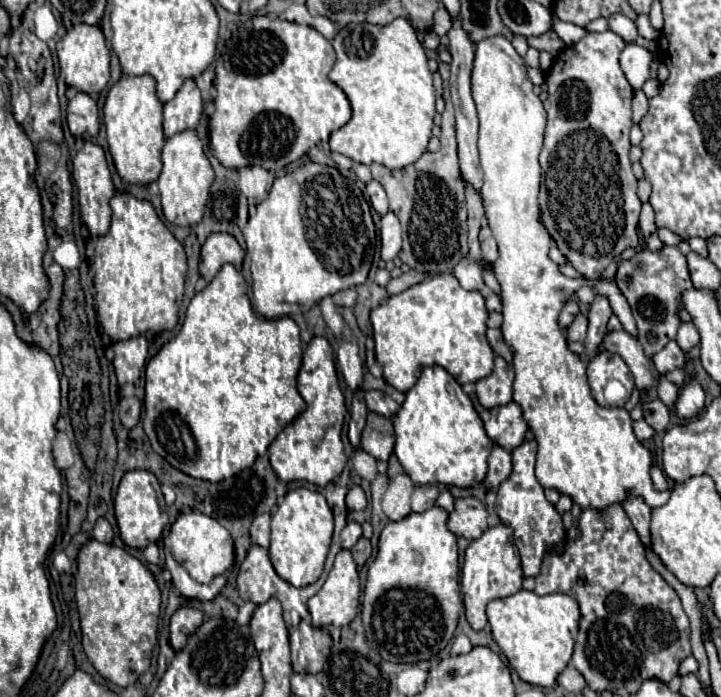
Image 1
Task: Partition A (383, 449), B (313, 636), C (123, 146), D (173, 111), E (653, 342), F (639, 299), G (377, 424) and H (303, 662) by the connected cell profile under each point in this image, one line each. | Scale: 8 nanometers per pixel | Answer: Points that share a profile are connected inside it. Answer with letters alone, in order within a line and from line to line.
A G
B H
C
D
E F

